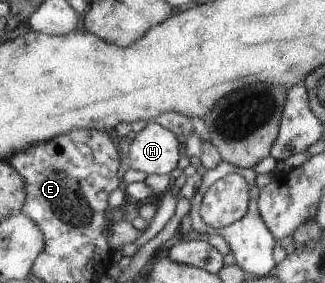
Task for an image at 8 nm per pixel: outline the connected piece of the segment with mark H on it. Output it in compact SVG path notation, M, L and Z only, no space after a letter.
M147 122L129 143L123 167L151 174L168 174L176 168L182 140L157 123Z

